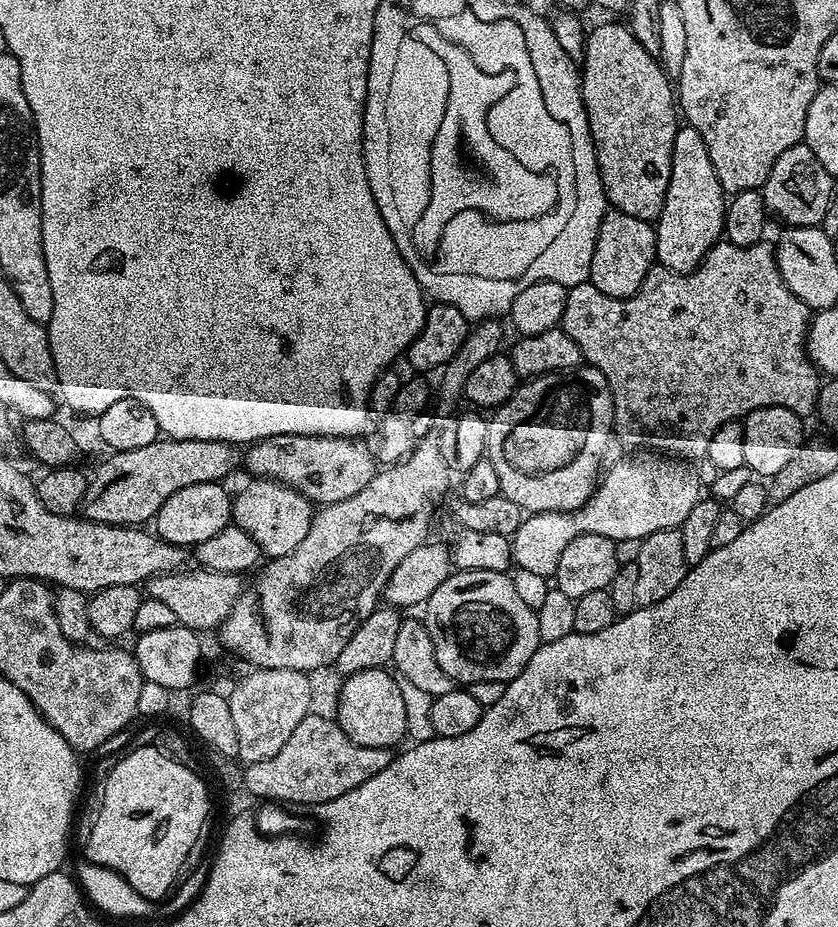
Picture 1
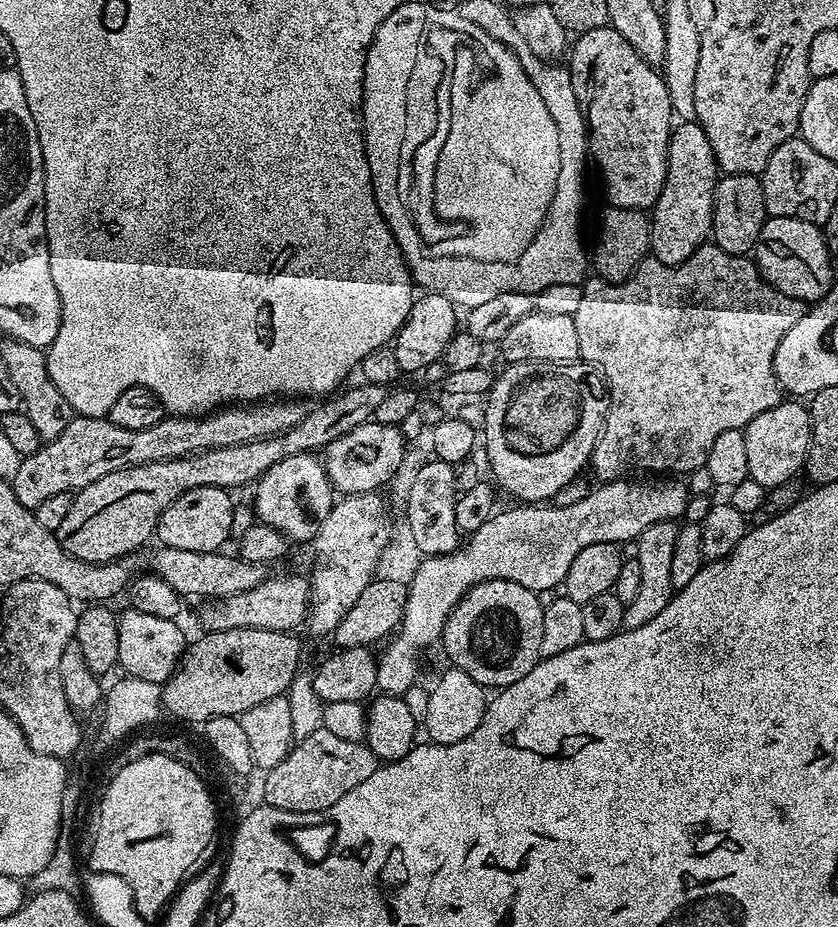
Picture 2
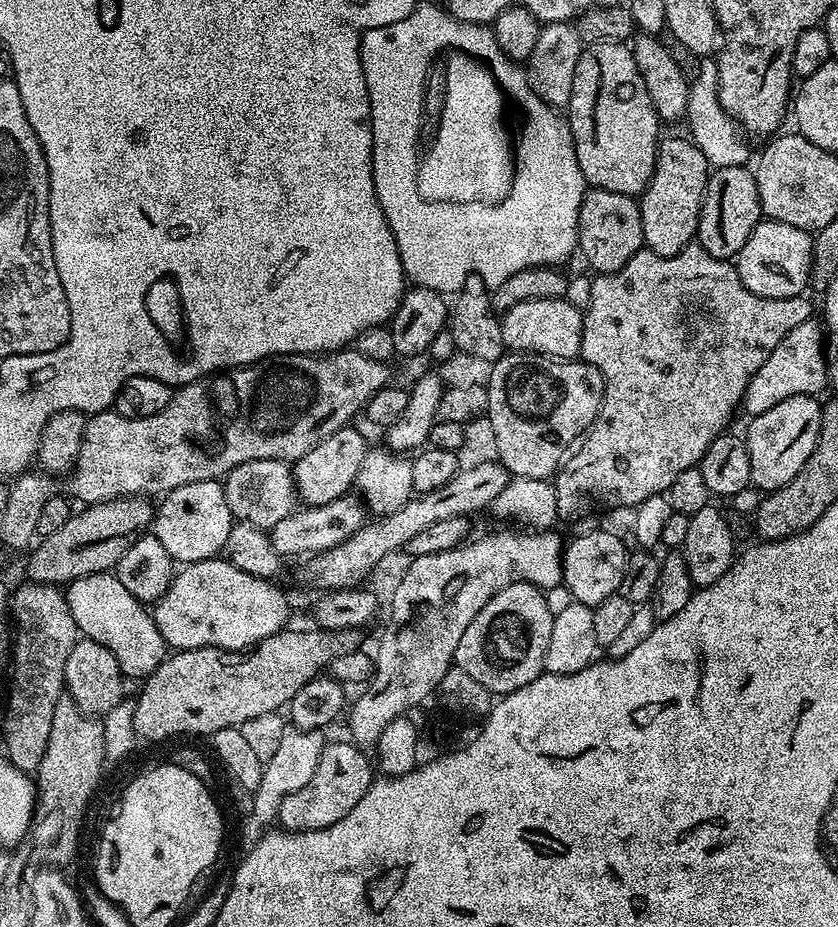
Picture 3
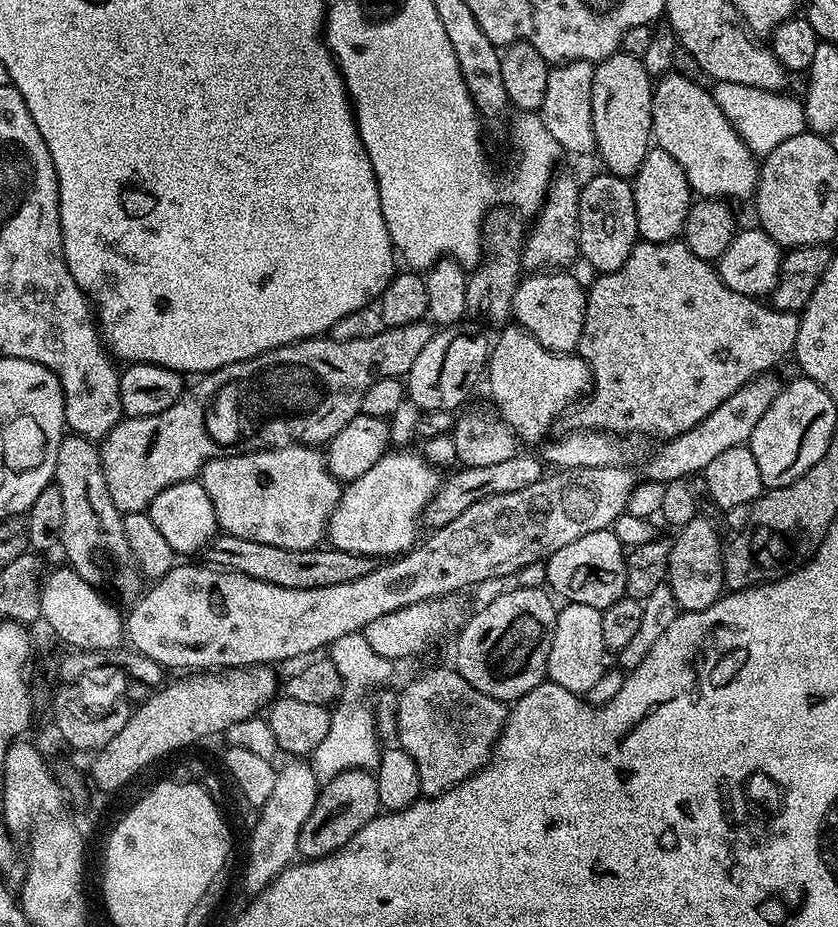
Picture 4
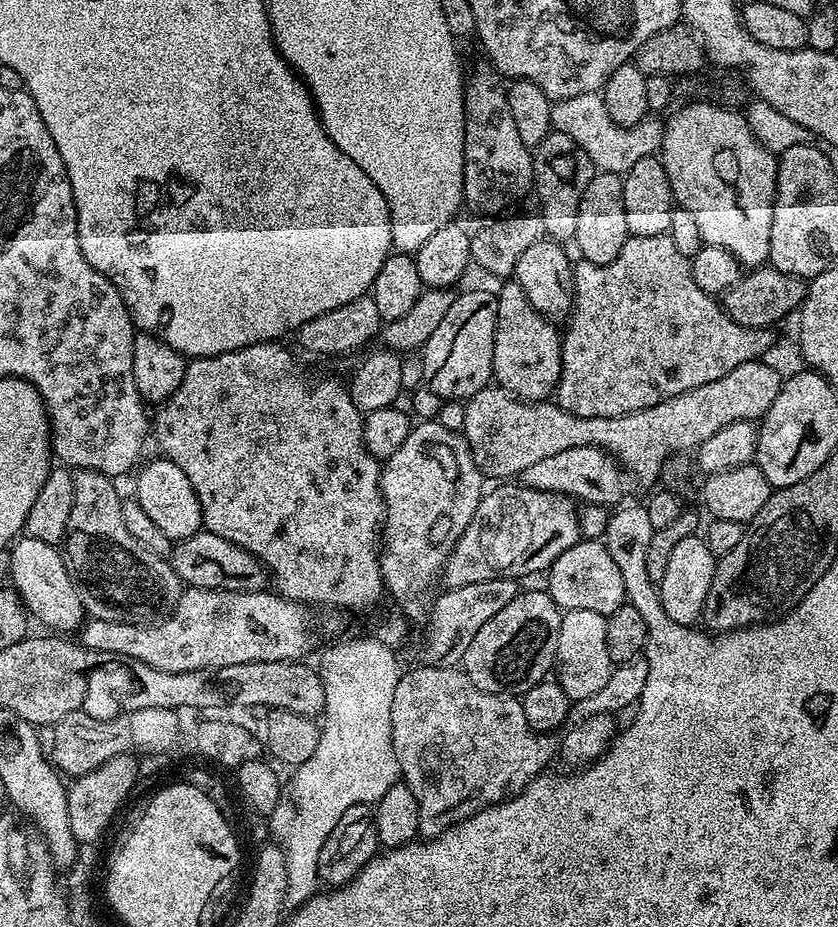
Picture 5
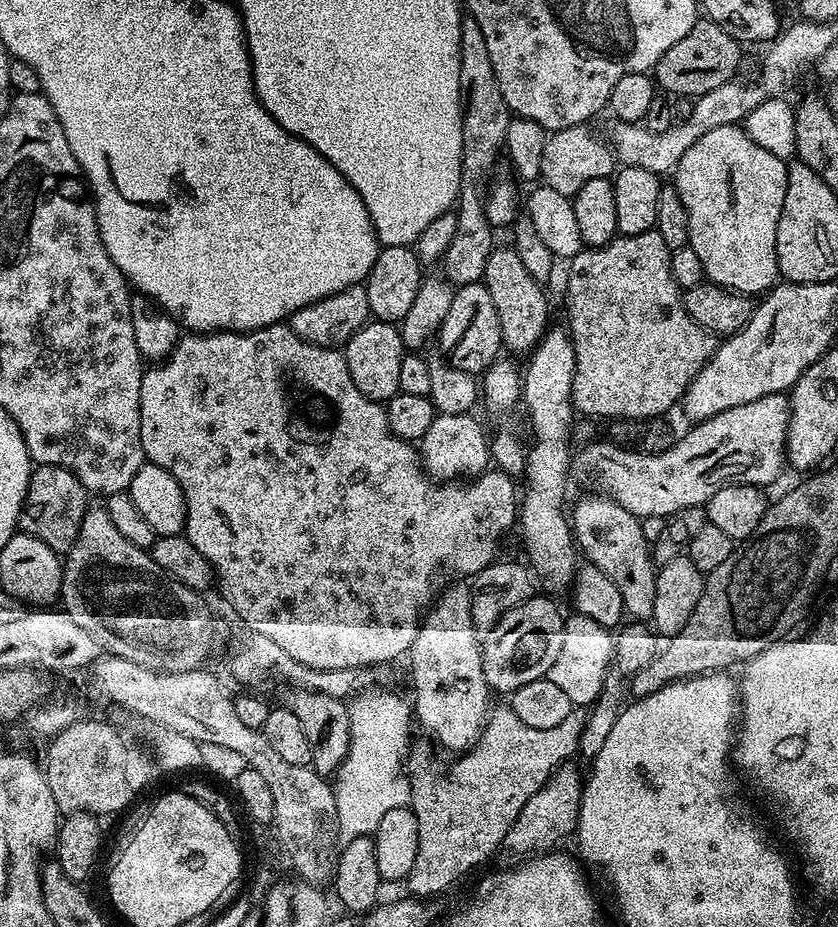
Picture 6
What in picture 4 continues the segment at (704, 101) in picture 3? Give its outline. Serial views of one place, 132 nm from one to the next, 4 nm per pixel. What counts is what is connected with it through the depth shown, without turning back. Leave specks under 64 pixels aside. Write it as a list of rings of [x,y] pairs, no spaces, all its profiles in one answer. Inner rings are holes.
[[[719,82],[715,87],[711,93],[718,102],[718,110],[722,110],[728,123],[757,158],[768,156],[774,146],[782,146],[782,142],[806,131],[804,106],[797,97],[795,100],[792,96],[784,96],[788,94],[783,91],[771,92],[754,86],[742,86],[738,82]]]

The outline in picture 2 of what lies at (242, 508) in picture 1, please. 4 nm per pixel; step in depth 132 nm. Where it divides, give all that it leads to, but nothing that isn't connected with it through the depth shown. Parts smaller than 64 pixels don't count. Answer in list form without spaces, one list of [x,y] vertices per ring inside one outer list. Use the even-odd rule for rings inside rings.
[[[310,452],[294,454],[294,458],[282,458],[282,462],[274,462],[274,466],[270,466],[270,470],[266,470],[266,474],[262,474],[256,481],[254,491],[255,519],[261,524],[274,526],[274,530],[292,542],[312,542],[334,503],[334,489],[328,471],[325,470],[321,457]]]

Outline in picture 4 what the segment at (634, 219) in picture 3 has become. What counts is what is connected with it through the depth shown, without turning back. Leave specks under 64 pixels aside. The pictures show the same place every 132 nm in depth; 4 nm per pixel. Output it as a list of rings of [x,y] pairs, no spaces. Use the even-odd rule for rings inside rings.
[[[603,175],[583,181],[578,202],[580,256],[588,260],[590,266],[594,266],[600,274],[621,268],[626,258],[630,258],[640,234],[632,184],[622,176]]]

